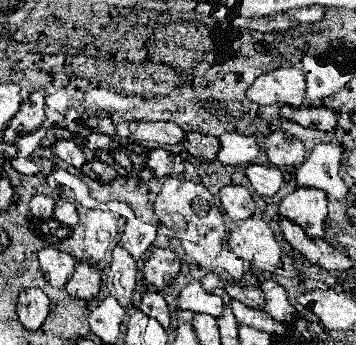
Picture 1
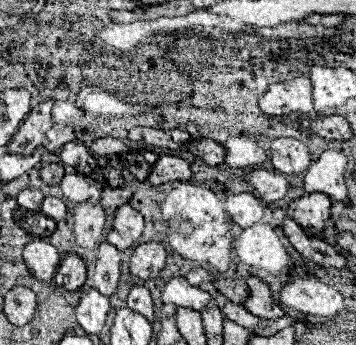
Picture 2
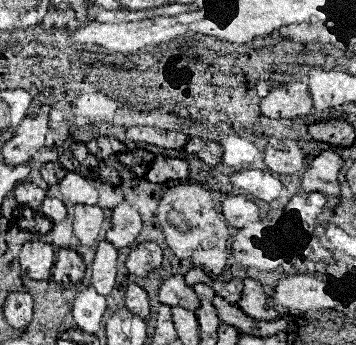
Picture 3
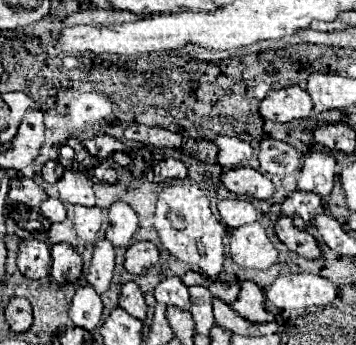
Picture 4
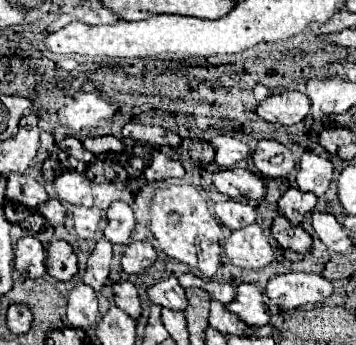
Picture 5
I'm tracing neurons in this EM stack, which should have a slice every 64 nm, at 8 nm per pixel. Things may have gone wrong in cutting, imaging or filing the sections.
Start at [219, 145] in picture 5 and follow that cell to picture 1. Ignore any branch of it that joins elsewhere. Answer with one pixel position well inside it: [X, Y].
[234, 149]

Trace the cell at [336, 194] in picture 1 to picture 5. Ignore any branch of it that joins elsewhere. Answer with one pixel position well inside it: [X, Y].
[314, 174]

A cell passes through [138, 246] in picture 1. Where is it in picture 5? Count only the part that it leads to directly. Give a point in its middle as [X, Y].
[121, 219]

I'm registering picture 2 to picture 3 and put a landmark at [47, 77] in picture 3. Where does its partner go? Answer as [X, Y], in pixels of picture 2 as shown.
[47, 77]

